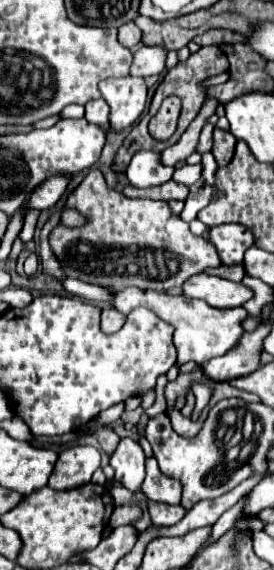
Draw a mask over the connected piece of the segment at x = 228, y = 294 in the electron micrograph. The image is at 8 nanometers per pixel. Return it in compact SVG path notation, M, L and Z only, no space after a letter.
M204 272L192 276L192 278L188 278L188 282L184 282L182 294L188 298L200 298L214 308L242 306L248 298L252 298L252 290L246 288L244 284L228 282L224 278L208 276Z

